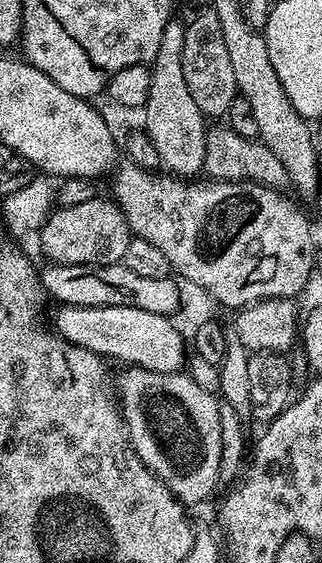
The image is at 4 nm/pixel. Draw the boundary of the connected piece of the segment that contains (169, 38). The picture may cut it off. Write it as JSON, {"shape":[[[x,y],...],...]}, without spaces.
{"shape":[[[173,19],[166,23],[166,31],[162,31],[162,43],[158,43],[158,51],[150,62],[150,95],[142,110],[142,129],[160,156],[161,166],[169,174],[181,179],[192,179],[204,167],[207,130],[204,125],[206,117],[194,103],[182,71],[182,47],[186,36],[184,28],[183,20]]]}

